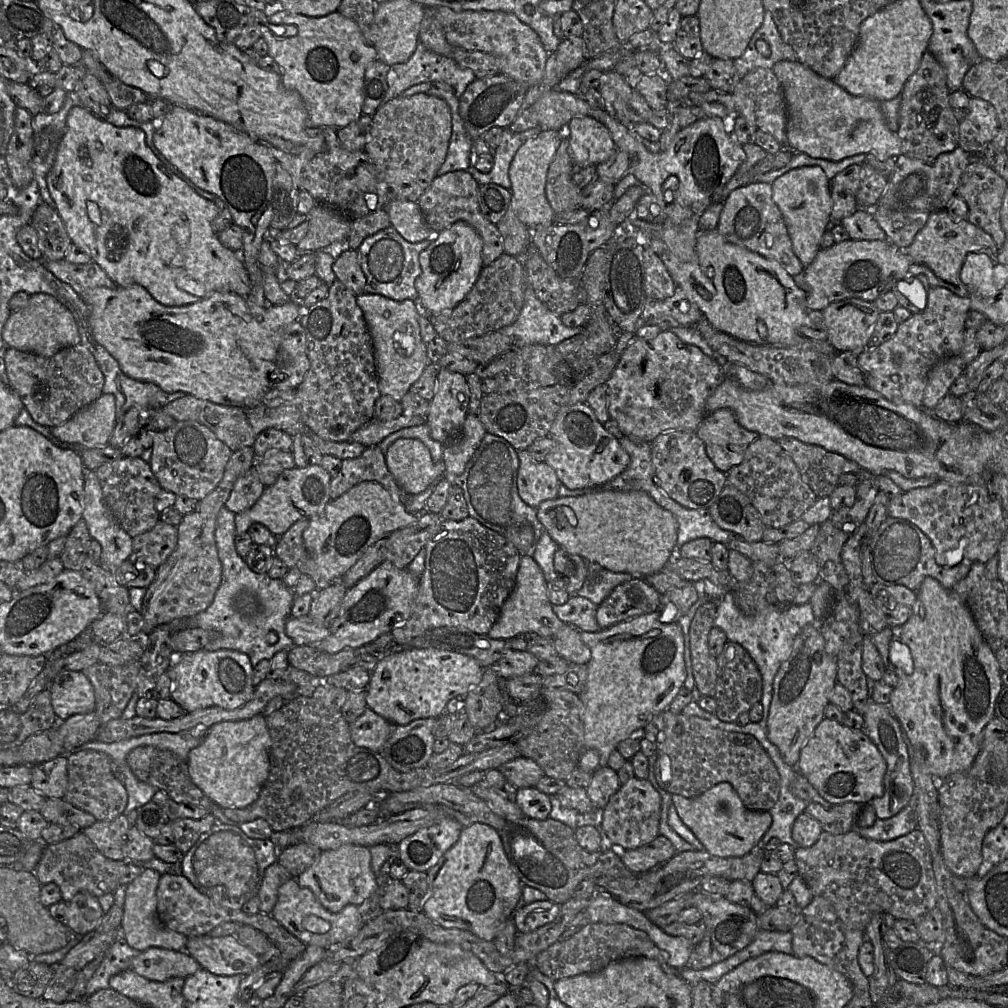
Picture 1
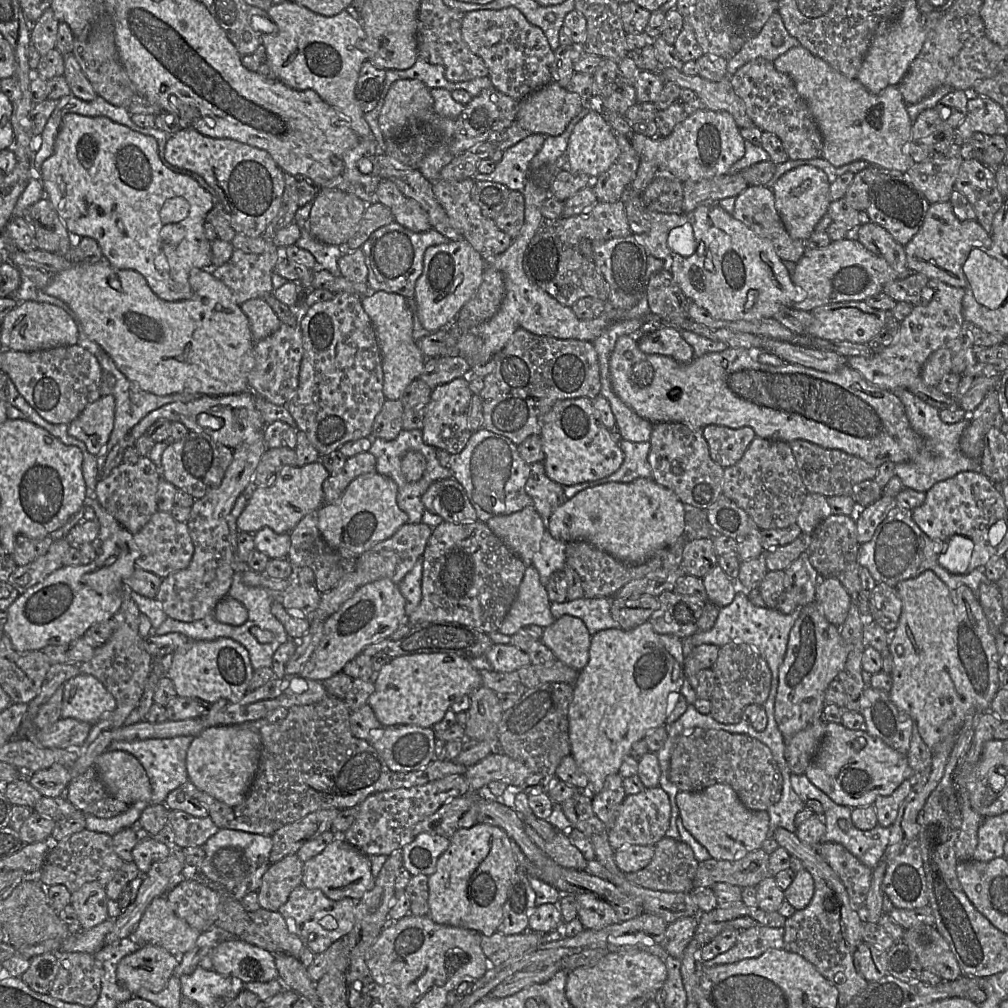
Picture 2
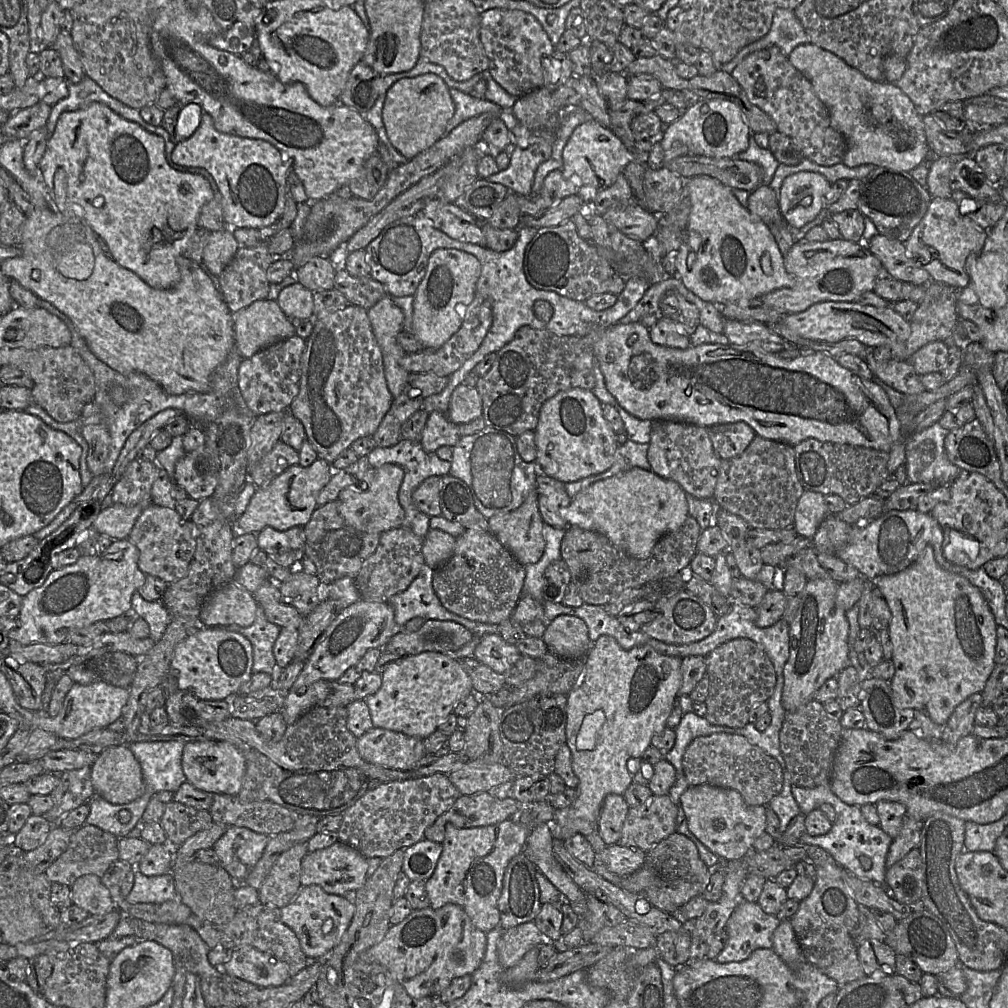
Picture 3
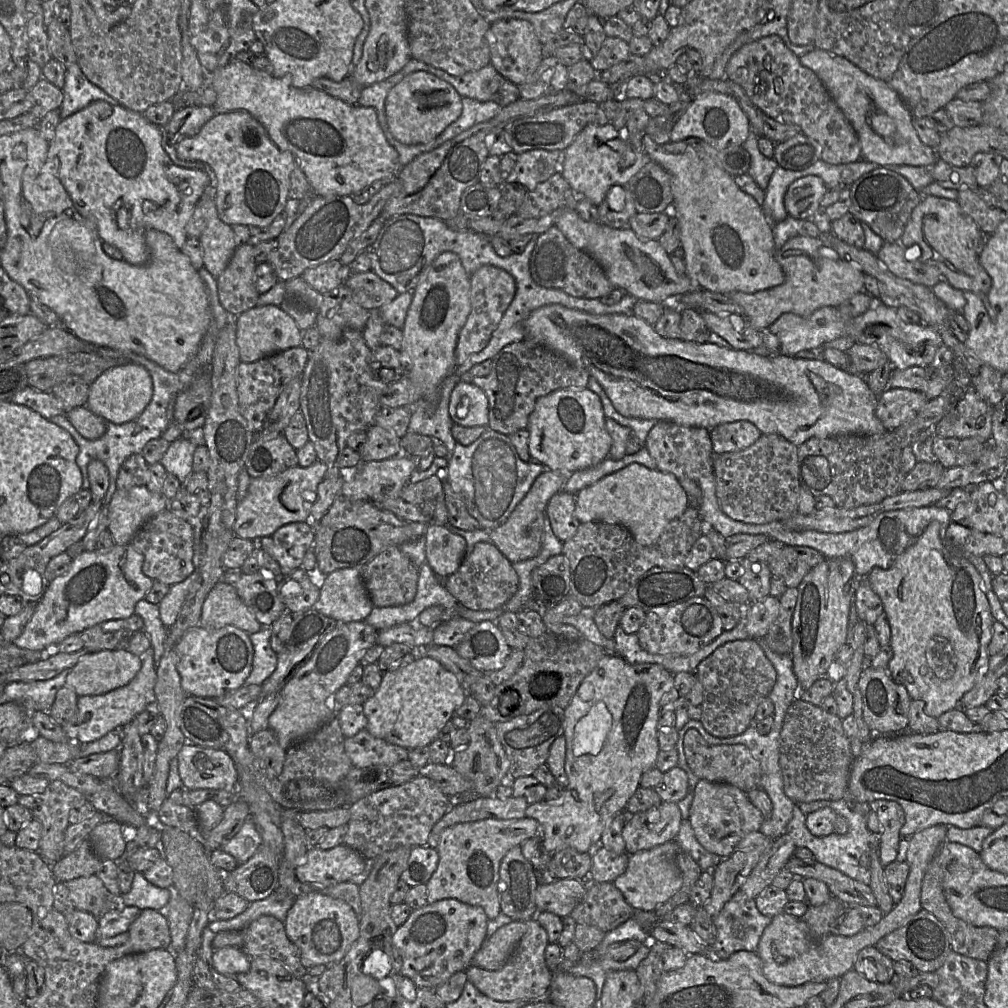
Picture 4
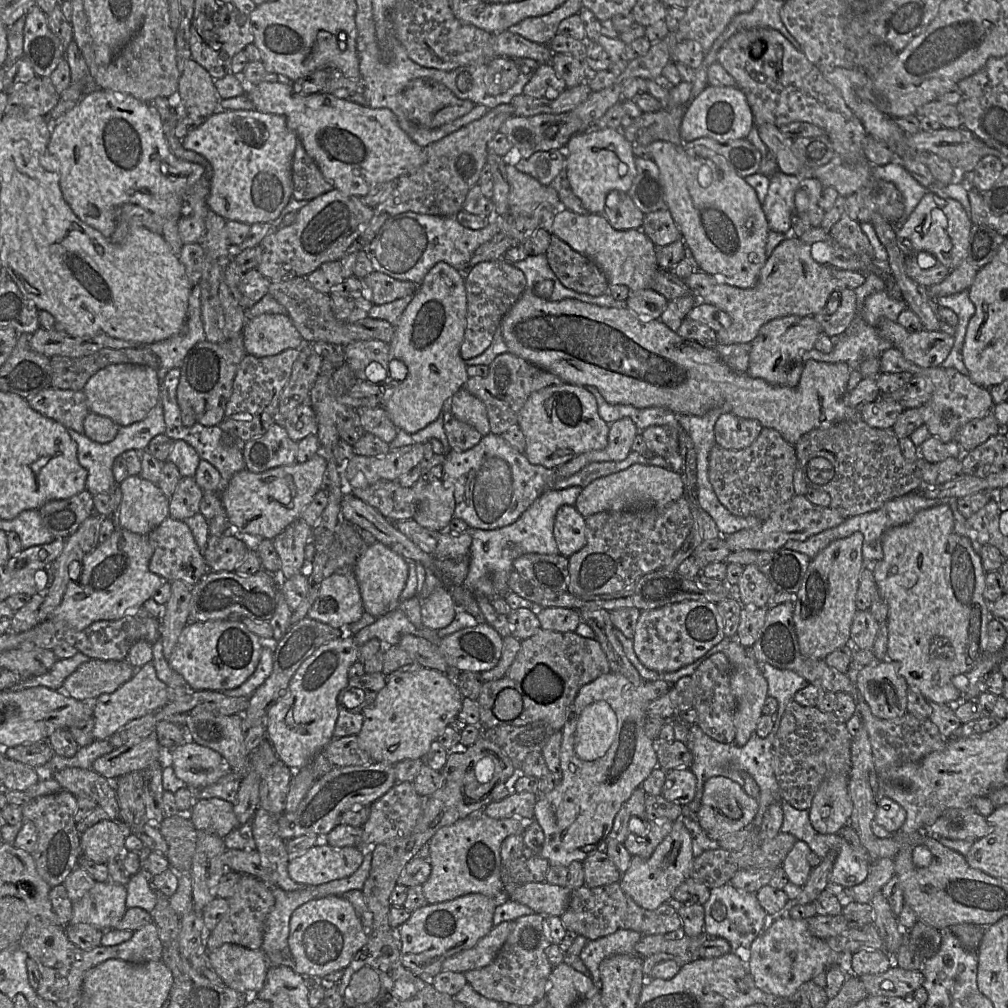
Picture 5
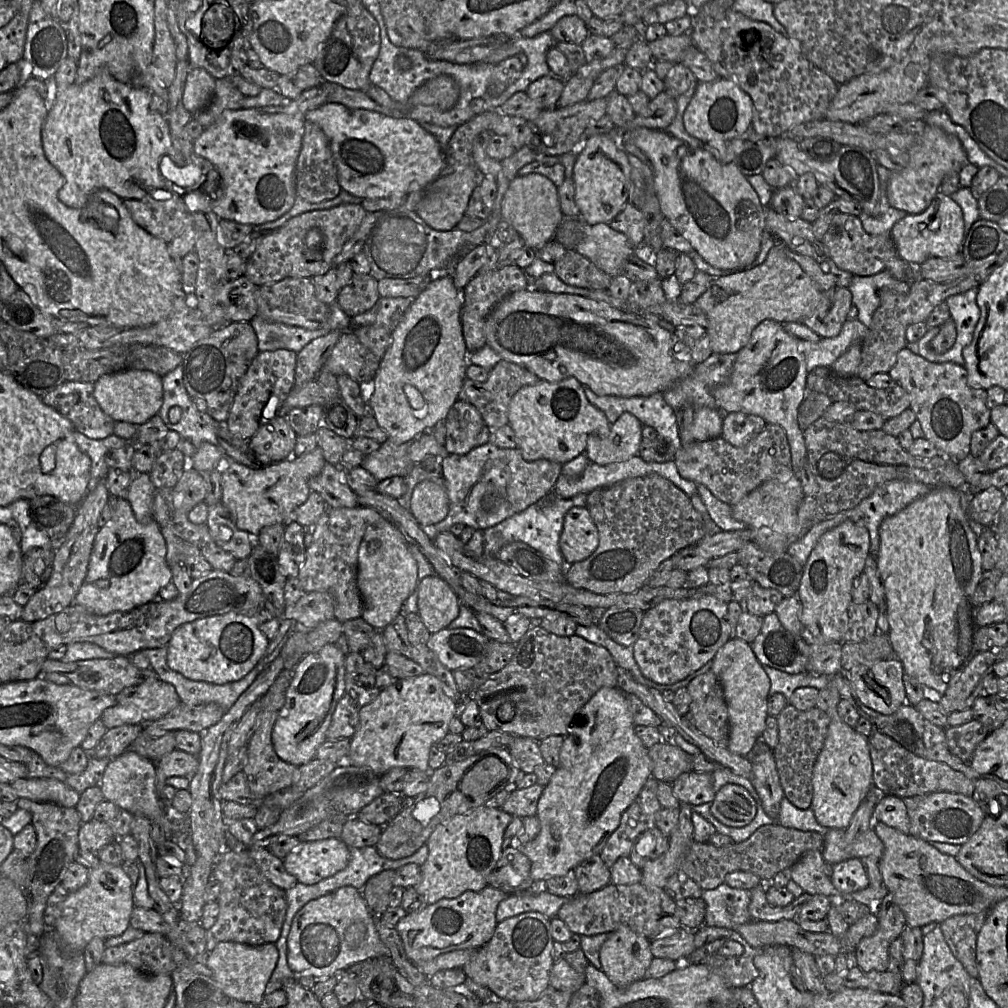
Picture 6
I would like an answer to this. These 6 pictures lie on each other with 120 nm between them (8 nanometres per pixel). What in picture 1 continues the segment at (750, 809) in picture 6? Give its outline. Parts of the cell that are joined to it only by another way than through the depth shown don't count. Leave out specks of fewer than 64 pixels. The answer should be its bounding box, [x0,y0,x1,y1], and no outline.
[672,782,772,857]

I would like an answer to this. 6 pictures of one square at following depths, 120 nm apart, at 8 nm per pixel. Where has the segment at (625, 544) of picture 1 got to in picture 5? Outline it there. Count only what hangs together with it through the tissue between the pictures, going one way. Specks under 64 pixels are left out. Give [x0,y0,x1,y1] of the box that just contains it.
[574,464,685,517]

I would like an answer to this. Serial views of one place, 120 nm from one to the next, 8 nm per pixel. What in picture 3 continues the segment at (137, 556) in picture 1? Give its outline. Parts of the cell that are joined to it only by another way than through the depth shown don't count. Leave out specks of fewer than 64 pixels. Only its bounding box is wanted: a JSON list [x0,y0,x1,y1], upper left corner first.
[128,504,196,584]

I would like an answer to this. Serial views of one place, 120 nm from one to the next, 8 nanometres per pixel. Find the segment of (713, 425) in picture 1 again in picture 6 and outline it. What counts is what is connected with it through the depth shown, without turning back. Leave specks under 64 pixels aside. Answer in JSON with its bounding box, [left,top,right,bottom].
[720,412,766,447]

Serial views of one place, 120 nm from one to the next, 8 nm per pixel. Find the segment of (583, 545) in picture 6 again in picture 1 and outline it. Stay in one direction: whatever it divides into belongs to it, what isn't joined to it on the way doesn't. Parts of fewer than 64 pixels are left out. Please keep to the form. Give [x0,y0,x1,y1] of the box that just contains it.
[517,450,562,509]

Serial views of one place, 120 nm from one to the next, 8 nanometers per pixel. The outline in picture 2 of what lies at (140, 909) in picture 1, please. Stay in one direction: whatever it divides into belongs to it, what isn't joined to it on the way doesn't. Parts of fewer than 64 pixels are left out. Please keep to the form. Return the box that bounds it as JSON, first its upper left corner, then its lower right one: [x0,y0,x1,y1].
[129,896,200,956]

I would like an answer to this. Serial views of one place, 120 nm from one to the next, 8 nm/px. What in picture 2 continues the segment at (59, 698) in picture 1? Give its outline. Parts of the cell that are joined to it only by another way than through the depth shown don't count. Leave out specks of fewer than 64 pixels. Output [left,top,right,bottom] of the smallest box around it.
[61,673,116,724]

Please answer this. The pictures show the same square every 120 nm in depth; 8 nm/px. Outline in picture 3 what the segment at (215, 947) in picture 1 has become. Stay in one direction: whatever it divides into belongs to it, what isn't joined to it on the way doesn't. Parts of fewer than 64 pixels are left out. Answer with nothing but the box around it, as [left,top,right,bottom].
[221,947,291,988]

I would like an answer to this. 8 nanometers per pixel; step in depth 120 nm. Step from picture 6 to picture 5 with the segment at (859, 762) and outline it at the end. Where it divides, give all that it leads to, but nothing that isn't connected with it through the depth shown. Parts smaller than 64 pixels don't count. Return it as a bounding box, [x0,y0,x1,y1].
[809,774,853,834]

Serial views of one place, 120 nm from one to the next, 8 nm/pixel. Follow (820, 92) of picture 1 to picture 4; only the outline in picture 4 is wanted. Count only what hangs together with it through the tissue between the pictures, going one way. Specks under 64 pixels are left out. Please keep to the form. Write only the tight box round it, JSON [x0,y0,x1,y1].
[799,48,939,167]

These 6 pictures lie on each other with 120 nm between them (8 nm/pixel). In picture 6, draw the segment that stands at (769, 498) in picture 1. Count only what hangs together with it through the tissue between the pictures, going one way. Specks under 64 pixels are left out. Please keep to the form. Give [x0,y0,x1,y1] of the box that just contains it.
[674,424,791,506]

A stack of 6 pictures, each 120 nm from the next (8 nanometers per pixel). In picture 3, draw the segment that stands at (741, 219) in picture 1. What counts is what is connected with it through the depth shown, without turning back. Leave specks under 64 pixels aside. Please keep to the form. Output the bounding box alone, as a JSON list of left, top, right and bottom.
[747,185,785,226]

